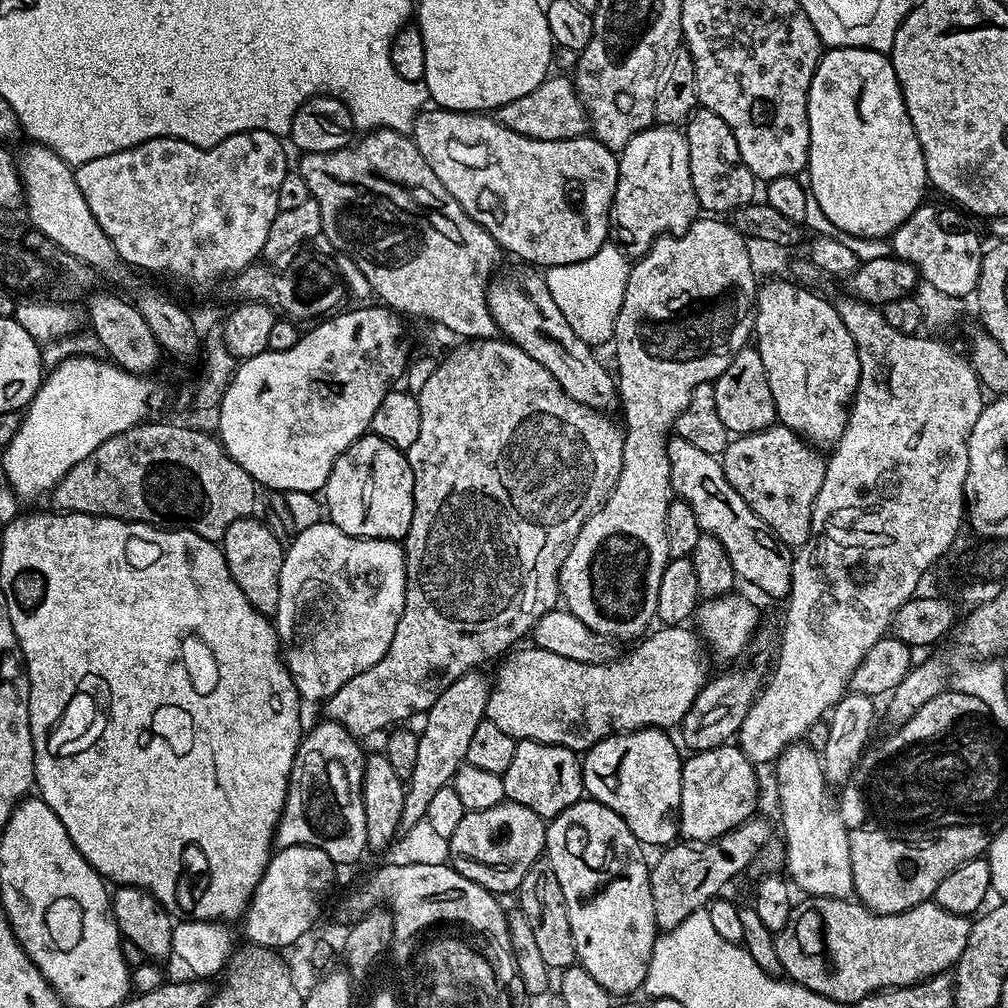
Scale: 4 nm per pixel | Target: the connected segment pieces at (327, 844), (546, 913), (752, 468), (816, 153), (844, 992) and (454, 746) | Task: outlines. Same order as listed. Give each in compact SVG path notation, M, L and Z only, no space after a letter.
M324 718L321 719L321 724L316 724L312 729L303 733L300 745L296 751L296 757L294 758L294 766L290 770L290 778L288 779L288 793L286 794L286 802L284 803L284 809L280 815L280 821L276 827L276 838L274 841L277 849L286 848L290 846L298 846L299 844L305 844L306 846L314 846L319 850L324 850L326 854L330 856L336 866L342 866L342 864L348 864L351 860L359 858L363 852L366 852L368 848L368 839L366 838L366 810L364 809L364 803L362 802L362 778L364 777L364 761L366 759L366 752L360 749L361 741L357 737L351 736L342 725L336 724L333 720Z
M547 859L536 861L530 870L526 870L526 878L522 878L522 886L518 890L520 904L518 911L530 922L530 930L534 933L534 939L542 959L549 970L563 970L571 968L577 963L576 947L574 946L574 934L570 930L570 914L566 906L566 894L562 894L562 885L558 883L558 877L548 864Z
M777 422L761 432L745 432L729 439L722 453L724 473L730 486L734 486L734 490L742 494L746 506L750 506L750 510L754 510L754 514L762 518L765 528L793 550L799 550L808 543L812 511L816 505L818 490L822 490L826 460L823 455L820 457L816 452L819 451L813 445L801 440L797 432Z
M828 48L821 55L810 82L808 125L810 146L806 184L837 233L861 236L862 239L891 237L898 226L925 203L924 191L930 188L926 158L914 122L910 122L894 66L885 53L869 48Z
M810 896L801 901L801 904L800 901L793 903L786 926L775 933L776 953L783 975L845 1006L854 1006L863 996L875 992L905 988L921 980L929 980L939 972L948 972L960 961L972 929L969 917L950 914L950 910L942 910L942 906L935 902L918 904L902 913L884 914L872 912L848 898L836 900L833 896Z
M473 670L462 674L462 678L458 678L450 686L446 686L442 694L438 694L438 702L434 702L434 706L430 706L423 717L425 720L419 731L416 763L406 784L407 791L402 806L402 821L406 822L407 826L413 826L424 819L431 799L438 794L438 790L451 783L460 765L465 763L471 735L478 727L478 722L486 719L484 711L492 689L489 677L484 677L482 673L483 671Z

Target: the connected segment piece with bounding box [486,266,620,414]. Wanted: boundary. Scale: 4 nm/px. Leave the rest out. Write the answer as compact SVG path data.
M521 267L521 272L513 276L497 275L488 285L488 309L497 329L511 343L517 344L523 352L530 354L556 379L556 387L561 393L582 406L590 406L596 412L612 414L620 407L618 381L611 371L600 365L593 345L582 342L578 334L566 322L562 310L554 302L554 294L546 286L543 275L535 267Z

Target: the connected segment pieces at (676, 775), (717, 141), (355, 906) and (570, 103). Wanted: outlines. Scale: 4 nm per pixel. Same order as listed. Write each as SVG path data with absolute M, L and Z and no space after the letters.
M639 728L634 732L613 732L611 736L602 738L602 742L598 742L594 747L589 748L582 756L582 767L584 769L584 790L591 799L597 800L602 806L606 806L610 810L614 810L614 814L618 814L622 818L622 822L626 822L626 826L630 826L630 830L634 834L634 838L640 841L641 845L660 844L659 846L668 846L677 839L678 836L678 813L680 811L680 799L682 798L682 755L676 749L677 741L672 741L667 731L663 728Z
M697 107L688 117L683 134L690 150L690 182L694 182L694 194L705 213L731 214L757 199L757 178L743 162L730 126L718 114Z
M385 863L369 880L364 880L336 908L340 920L355 922L377 907L379 900L388 900L387 907L392 913L392 930L397 937L403 932L412 932L437 917L451 917L454 920L467 920L481 928L485 937L508 935L508 912L500 905L497 893L478 886L470 878L458 874L451 863L442 865L392 865Z
M549 75L530 94L522 94L522 98L514 98L514 102L506 102L495 109L494 119L506 130L514 130L514 134L534 138L542 142L558 142L573 140L585 135L590 125L588 117L580 103L573 81L564 76Z

